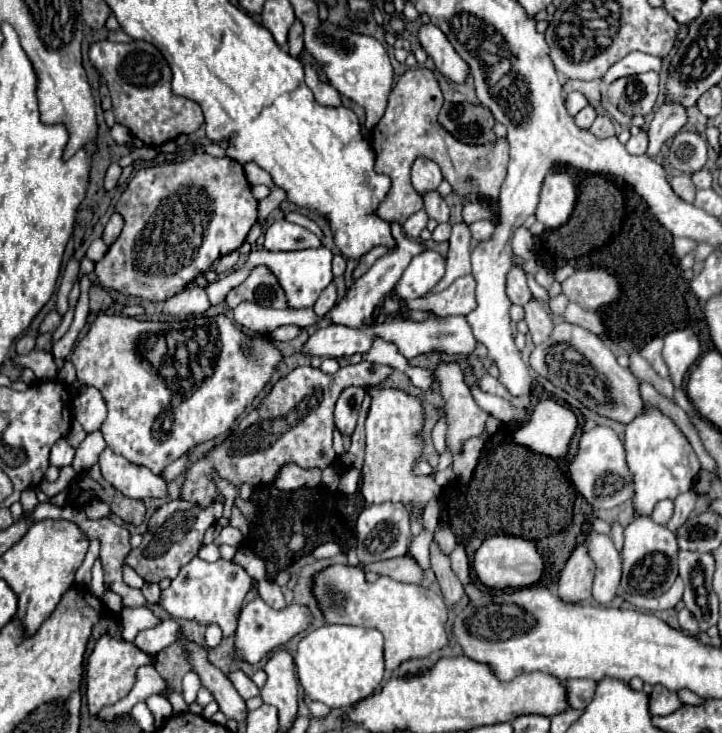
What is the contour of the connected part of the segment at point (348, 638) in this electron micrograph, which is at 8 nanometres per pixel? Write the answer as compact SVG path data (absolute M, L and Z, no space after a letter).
M323 625L299 641L295 665L299 683L313 701L321 701L331 709L347 709L371 695L383 681L383 635L367 627Z

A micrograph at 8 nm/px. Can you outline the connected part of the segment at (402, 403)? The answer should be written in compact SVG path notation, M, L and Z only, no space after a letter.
M371 385L365 389L371 395L371 409L365 421L365 463L361 493L367 503L403 503L409 515L423 519L423 509L433 497L439 497L441 487L433 475L415 475L413 469L423 453L421 431L425 425L425 407L419 397L395 387Z

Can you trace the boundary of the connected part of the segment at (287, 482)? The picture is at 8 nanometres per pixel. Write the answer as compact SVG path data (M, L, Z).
M287 463L279 469L275 481L271 483L273 487L281 491L293 491L299 487L319 487L321 485L321 469L303 469L295 463Z

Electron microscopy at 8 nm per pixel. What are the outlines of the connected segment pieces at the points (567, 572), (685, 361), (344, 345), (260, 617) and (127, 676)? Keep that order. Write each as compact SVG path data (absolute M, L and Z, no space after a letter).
M587 543L575 547L559 575L559 597L567 603L579 603L591 597L595 563L587 553Z
M675 329L665 337L663 359L669 365L675 387L681 385L685 371L695 363L699 355L701 355L701 345L691 329Z
M329 325L309 335L301 353L307 357L351 357L353 353L367 353L371 349L371 339L371 329Z
M255 597L251 603L247 603L243 607L243 611L239 615L237 639L235 639L237 655L239 655L239 659L245 659L249 663L257 663L275 647L285 645L293 635L303 631L307 625L309 625L309 611L305 607L292 604L282 610L275 611L261 597Z
M103 635L93 653L89 655L89 667L87 667L87 703L89 703L89 711L93 715L97 715L103 707L109 707L113 703L117 703L121 697L125 697L133 683L135 683L135 671L137 667L151 663L151 657L147 653L143 653L141 649L137 649L133 643L125 643L121 639L115 639L111 635Z

